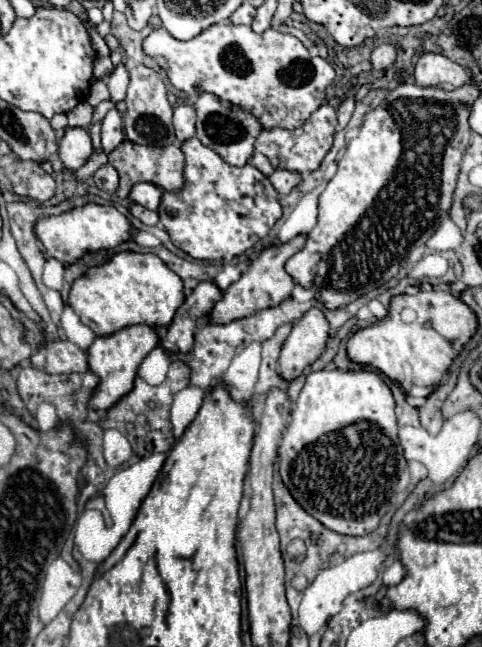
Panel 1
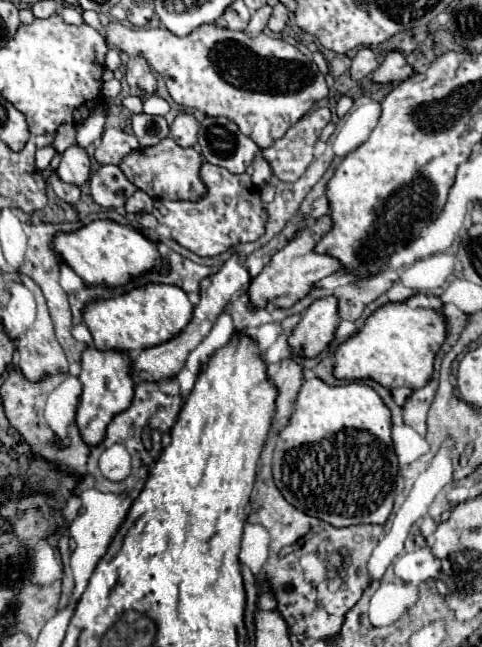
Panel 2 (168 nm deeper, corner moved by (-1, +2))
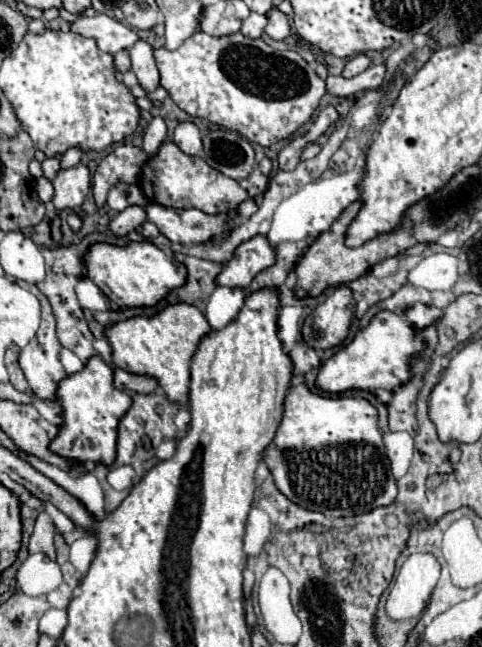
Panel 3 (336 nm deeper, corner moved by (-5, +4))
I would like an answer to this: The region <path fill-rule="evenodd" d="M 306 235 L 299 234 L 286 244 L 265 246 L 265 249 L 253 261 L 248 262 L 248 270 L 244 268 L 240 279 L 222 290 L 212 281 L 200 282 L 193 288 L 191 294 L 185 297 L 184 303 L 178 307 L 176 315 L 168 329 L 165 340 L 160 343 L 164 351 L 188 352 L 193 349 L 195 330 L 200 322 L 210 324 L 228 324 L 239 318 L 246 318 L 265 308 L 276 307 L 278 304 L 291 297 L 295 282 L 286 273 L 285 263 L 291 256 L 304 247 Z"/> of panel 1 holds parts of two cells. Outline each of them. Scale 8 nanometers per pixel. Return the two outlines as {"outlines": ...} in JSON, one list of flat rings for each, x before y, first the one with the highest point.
{"outlines":[[[299,234,286,244,265,246,265,249,253,261,248,262,248,270,244,268,240,279,230,284,223,290,222,297,215,302,212,311,205,316,205,321,210,324,228,324,239,318,246,318,265,308,276,307,278,304,291,297,295,282,286,273,285,263,291,256,304,247,306,235]],[[212,281,200,282,191,294,185,297,168,329,165,340,160,343,164,351,188,352,193,349,195,330,205,316,212,311,223,290]]]}

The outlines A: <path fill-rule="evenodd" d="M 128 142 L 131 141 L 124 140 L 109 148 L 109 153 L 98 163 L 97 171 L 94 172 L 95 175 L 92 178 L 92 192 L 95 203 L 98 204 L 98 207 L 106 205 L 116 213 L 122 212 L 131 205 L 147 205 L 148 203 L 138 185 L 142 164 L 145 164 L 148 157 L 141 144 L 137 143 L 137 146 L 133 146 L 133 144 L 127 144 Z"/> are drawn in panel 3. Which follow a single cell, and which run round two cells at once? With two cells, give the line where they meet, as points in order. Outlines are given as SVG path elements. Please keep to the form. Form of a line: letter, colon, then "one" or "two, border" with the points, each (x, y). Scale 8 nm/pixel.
A: two, border (137, 183), (117, 181), (106, 194), (106, 204)

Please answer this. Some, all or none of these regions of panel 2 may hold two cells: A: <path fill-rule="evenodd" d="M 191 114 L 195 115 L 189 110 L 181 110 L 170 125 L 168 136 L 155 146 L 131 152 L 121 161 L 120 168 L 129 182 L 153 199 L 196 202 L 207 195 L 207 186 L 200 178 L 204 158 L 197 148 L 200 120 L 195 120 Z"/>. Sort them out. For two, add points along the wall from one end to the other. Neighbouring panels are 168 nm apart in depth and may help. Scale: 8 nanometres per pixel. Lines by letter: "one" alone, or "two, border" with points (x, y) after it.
A: two, border (169, 134), (178, 145), (196, 147)

